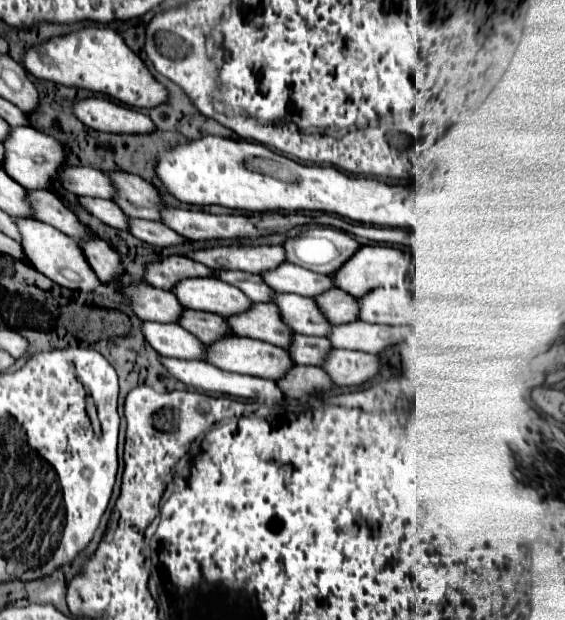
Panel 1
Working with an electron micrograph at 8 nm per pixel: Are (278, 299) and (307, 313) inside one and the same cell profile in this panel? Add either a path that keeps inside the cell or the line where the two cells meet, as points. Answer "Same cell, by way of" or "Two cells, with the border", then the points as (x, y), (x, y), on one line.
Same cell, by way of (292, 309)

